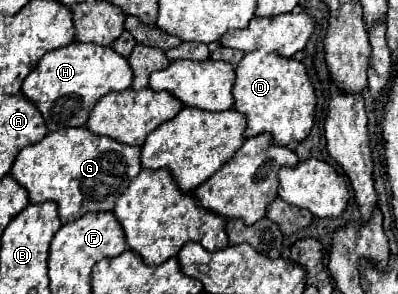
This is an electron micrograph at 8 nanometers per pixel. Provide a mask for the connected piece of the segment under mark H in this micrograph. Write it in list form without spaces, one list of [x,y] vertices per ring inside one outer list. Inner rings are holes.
[[[74,41],[66,47],[60,47],[56,51],[50,51],[48,55],[44,55],[40,59],[40,63],[36,65],[36,69],[32,69],[32,73],[24,79],[22,83],[22,95],[28,97],[42,113],[48,131],[60,131],[64,127],[82,127],[86,125],[90,111],[94,109],[94,105],[108,93],[108,91],[122,91],[128,89],[132,85],[132,69],[126,57],[120,57],[112,47],[102,47],[96,43],[82,43],[82,41]]]

